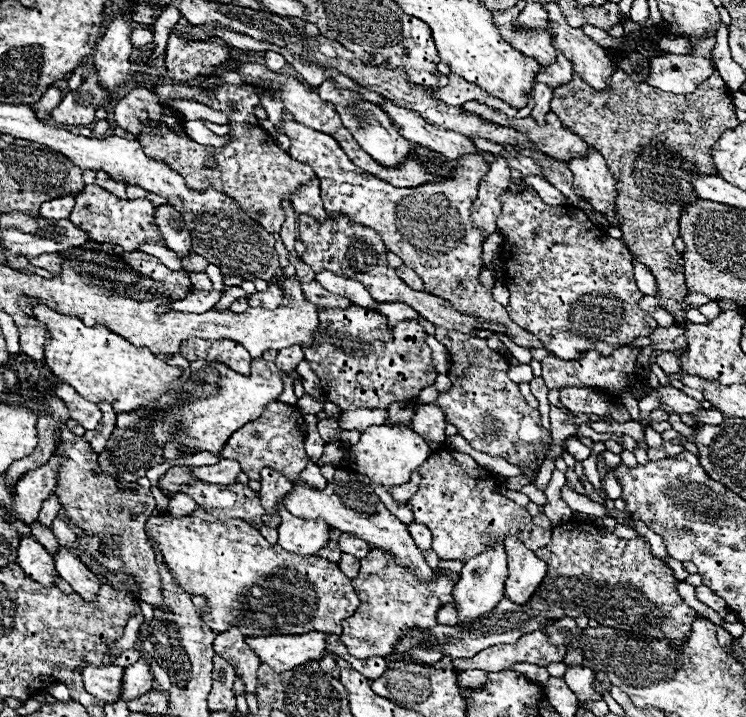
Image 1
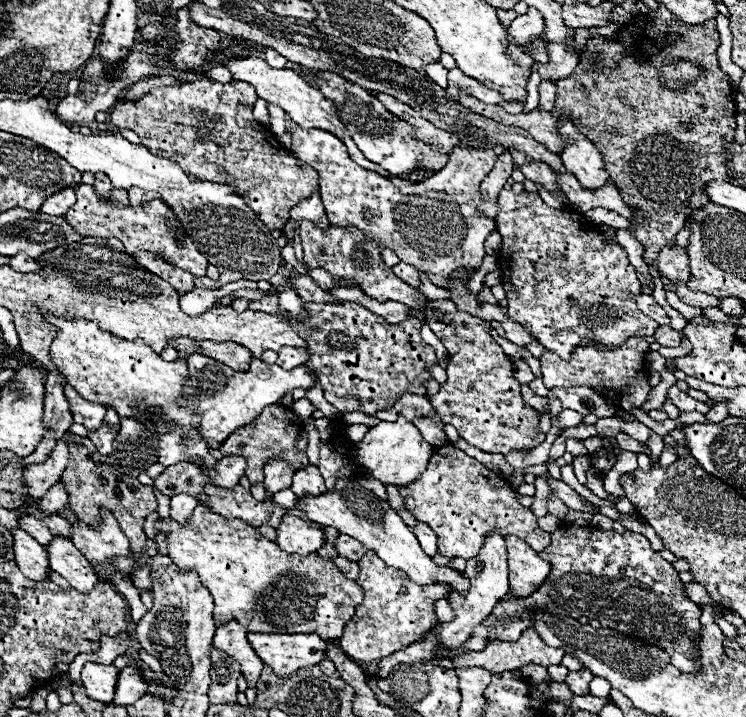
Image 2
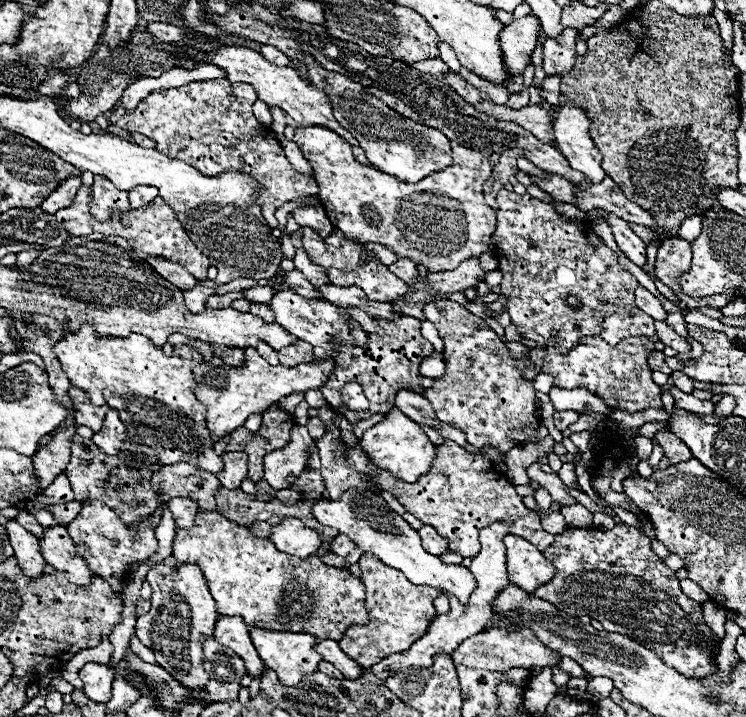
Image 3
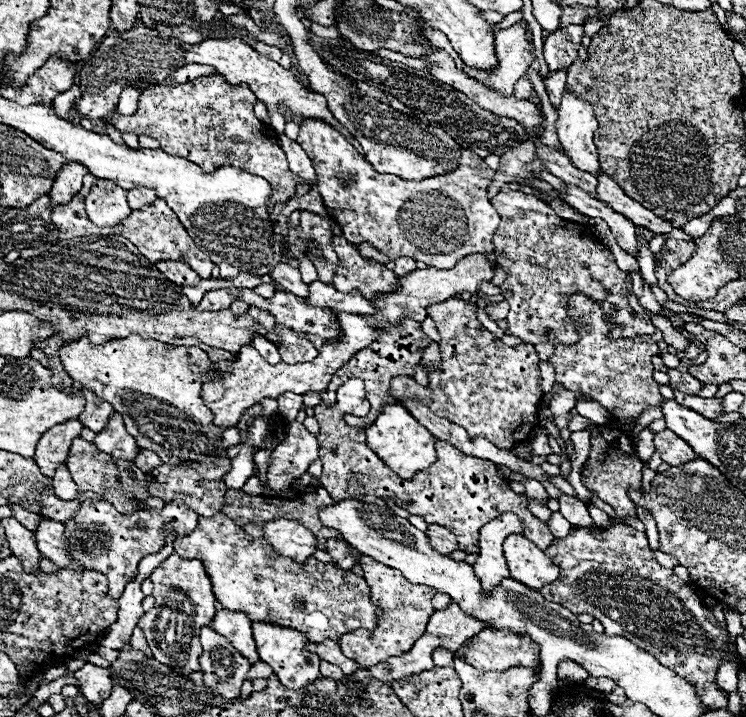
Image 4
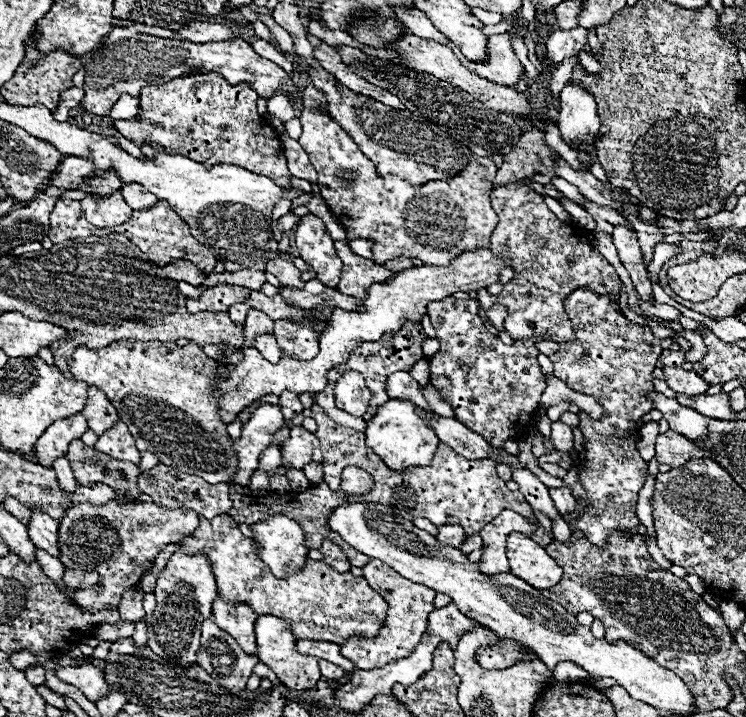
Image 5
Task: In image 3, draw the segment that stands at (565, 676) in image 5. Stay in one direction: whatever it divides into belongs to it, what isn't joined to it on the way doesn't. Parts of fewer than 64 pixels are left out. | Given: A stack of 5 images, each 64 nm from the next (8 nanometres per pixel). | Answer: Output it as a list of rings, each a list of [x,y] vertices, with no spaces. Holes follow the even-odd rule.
[[[560,660],[558,662],[558,668],[564,670],[572,678],[584,678],[586,676],[586,672],[582,670],[582,666],[578,662],[574,662],[574,660]]]

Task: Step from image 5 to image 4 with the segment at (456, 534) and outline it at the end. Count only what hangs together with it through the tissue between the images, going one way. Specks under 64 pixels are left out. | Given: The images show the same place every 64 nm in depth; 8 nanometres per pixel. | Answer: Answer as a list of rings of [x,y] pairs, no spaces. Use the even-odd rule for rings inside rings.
[[[430,524],[428,526],[428,532],[430,536],[430,544],[432,548],[438,548],[438,552],[454,552],[458,548],[458,540],[456,540],[456,534],[444,526],[438,526],[438,524]]]

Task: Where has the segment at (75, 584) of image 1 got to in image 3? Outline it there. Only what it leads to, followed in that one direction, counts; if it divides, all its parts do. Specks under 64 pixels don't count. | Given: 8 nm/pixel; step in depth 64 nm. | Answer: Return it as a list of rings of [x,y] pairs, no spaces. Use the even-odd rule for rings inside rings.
[[[64,526],[44,528],[44,534],[40,538],[40,552],[50,566],[68,572],[68,578],[74,580],[74,584],[90,584],[92,572],[86,562],[76,556],[76,548],[68,538]]]

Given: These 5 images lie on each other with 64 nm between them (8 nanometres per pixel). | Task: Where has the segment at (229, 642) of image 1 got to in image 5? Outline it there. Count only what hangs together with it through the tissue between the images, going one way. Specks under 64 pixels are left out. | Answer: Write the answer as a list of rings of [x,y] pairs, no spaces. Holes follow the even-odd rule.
[[[220,596],[212,602],[212,618],[214,622],[230,632],[238,640],[244,652],[256,654],[256,638],[254,638],[254,622],[256,622],[256,612],[248,604],[228,604]]]

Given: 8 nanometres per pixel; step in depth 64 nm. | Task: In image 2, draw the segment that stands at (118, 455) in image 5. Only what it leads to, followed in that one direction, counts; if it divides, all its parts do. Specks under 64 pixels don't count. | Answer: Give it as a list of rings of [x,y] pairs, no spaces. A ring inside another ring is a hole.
[[[108,408],[104,422],[102,422],[102,428],[98,428],[98,432],[90,432],[88,438],[96,444],[98,452],[110,456],[112,442],[116,440],[118,432],[120,432],[120,416],[114,412],[114,408]]]

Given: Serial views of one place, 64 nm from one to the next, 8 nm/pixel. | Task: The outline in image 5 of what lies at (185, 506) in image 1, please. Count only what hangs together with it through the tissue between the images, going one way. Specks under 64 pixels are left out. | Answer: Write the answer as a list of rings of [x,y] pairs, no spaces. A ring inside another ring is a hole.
[[[110,500],[102,506],[78,504],[68,508],[58,530],[60,562],[66,570],[92,570],[100,574],[100,586],[76,590],[74,602],[90,612],[100,612],[108,606],[118,608],[122,594],[140,582],[144,566],[154,562],[156,554],[166,544],[192,534],[196,528],[198,514],[190,512],[190,508],[162,510],[152,502],[118,504],[116,500]]]

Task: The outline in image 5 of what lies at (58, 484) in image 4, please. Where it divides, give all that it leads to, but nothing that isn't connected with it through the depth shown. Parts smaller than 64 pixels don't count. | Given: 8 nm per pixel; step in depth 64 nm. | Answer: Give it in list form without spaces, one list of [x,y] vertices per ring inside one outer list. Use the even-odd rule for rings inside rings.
[[[60,456],[54,460],[52,468],[56,470],[56,476],[58,476],[58,482],[62,484],[62,488],[66,488],[66,492],[74,492],[76,488],[76,478],[72,474],[72,468],[70,468],[70,460],[66,456]]]

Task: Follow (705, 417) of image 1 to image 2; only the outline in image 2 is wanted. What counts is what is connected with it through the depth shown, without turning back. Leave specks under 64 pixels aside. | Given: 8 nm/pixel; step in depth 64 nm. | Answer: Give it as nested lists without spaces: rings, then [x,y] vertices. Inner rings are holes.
[[[726,402],[714,404],[714,406],[710,408],[710,412],[706,414],[708,422],[720,422],[720,420],[724,420],[726,416],[728,416],[728,404],[726,404]]]

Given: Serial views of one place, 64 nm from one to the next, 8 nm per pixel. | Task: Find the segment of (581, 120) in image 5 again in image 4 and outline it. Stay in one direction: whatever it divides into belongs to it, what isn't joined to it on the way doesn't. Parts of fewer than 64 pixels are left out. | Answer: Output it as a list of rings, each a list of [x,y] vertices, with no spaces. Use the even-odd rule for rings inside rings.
[[[564,92],[562,104],[558,106],[558,138],[576,168],[584,172],[600,172],[598,150],[594,146],[594,132],[598,120],[592,112],[592,104],[572,92]]]

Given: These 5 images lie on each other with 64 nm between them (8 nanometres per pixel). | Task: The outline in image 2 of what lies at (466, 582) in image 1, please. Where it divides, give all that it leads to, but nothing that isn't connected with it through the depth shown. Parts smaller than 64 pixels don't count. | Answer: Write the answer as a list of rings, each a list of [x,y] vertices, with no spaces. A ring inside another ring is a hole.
[[[492,530],[486,534],[484,546],[480,548],[480,554],[470,558],[466,562],[466,576],[470,576],[470,592],[468,596],[458,596],[456,592],[448,594],[448,602],[454,610],[454,618],[452,622],[438,622],[436,626],[432,626],[430,634],[426,638],[422,638],[420,642],[410,644],[410,648],[402,650],[402,652],[394,652],[394,656],[386,656],[386,660],[378,662],[378,678],[386,678],[396,666],[400,664],[428,664],[430,660],[436,658],[438,648],[458,648],[462,646],[474,632],[476,626],[482,624],[482,620],[486,616],[490,616],[490,612],[494,610],[494,606],[498,604],[498,600],[502,600],[508,592],[508,566],[506,566],[506,550],[504,550],[504,536],[498,530]]]

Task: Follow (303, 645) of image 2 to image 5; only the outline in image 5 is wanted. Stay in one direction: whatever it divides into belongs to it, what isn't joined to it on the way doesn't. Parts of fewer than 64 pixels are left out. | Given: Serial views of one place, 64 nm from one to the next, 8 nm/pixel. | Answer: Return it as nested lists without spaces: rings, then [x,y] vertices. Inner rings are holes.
[[[258,616],[256,620],[256,642],[258,642],[258,658],[266,666],[274,670],[274,674],[280,678],[280,682],[292,690],[306,690],[320,682],[322,674],[318,668],[318,658],[314,656],[302,656],[294,648],[294,636],[290,632],[290,626],[286,626],[282,620],[274,616]]]

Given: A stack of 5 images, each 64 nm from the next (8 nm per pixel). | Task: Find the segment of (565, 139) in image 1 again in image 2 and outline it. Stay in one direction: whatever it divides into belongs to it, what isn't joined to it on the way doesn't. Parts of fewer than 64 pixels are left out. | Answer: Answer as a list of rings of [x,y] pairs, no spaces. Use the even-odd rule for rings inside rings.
[[[464,90],[460,92],[460,104],[478,112],[480,116],[490,116],[502,124],[514,124],[518,128],[526,128],[534,140],[538,140],[540,144],[546,144],[546,148],[550,148],[550,152],[562,152],[562,144],[566,144],[564,140],[560,140],[558,132],[556,132],[556,116],[552,116],[552,112],[534,108],[530,112],[522,112],[522,114],[508,114],[504,108],[494,106],[494,104],[484,104],[480,100],[476,100],[474,96],[466,94]]]

